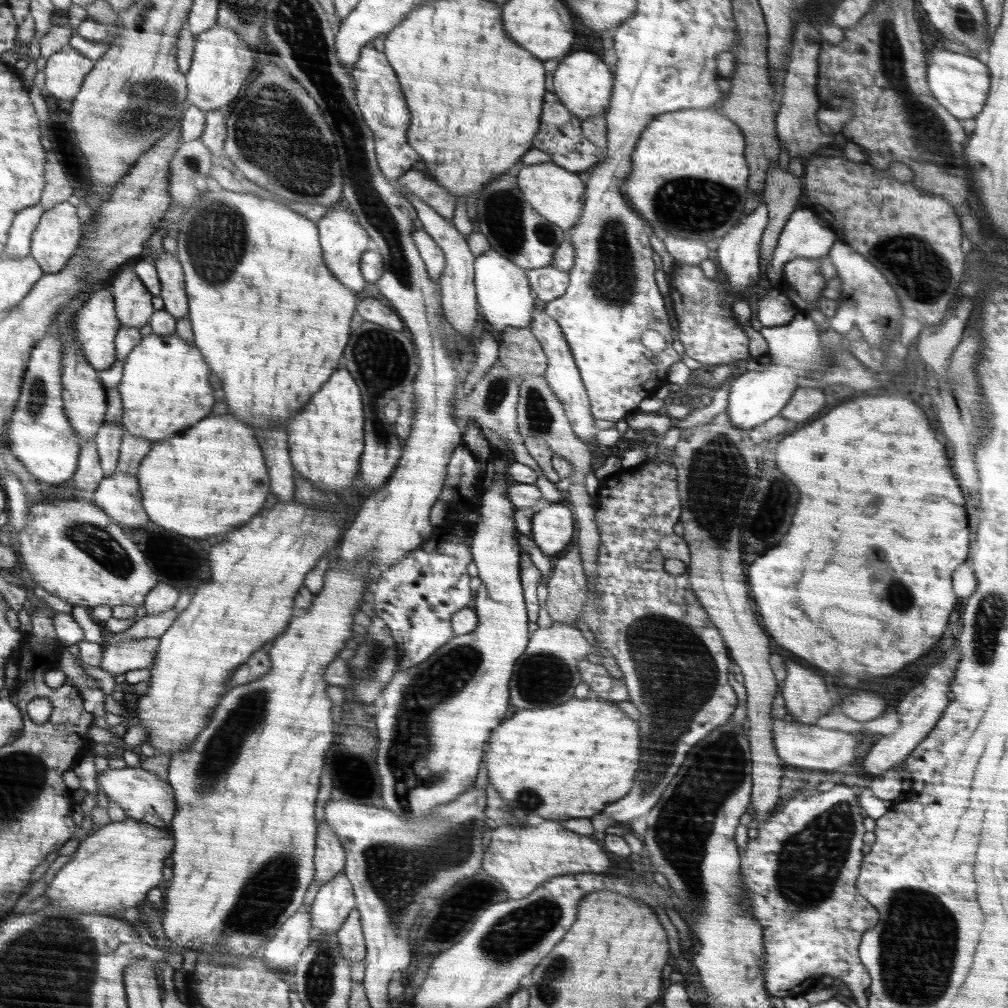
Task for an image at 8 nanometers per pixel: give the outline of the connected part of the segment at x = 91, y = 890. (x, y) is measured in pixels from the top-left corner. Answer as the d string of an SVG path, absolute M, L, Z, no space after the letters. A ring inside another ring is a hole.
M132 817L124 821L112 822L94 831L91 836L81 838L74 858L64 864L45 888L45 895L50 905L79 910L80 912L100 912L104 915L122 916L129 922L139 922L142 912L137 904L147 898L148 892L162 882L162 868L168 865L174 852L175 837L170 828L156 828L146 821Z

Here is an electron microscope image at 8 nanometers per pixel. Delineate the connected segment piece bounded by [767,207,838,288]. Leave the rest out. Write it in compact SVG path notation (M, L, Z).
M807 207L796 208L790 215L786 226L782 229L776 249L772 253L772 260L767 268L769 282L776 288L784 280L782 276L783 266L795 258L802 257L818 260L820 257L827 255L832 246L838 242L837 235L831 224L819 213L815 213Z

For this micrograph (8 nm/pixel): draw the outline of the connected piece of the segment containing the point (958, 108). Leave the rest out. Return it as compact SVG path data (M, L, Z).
M926 50L927 83L934 98L959 120L975 119L984 109L990 92L988 67L977 57L950 50Z

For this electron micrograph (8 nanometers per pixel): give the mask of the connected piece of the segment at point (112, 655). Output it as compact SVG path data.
M141 638L107 645L99 668L113 676L129 670L150 669L159 656L159 644L159 638Z

